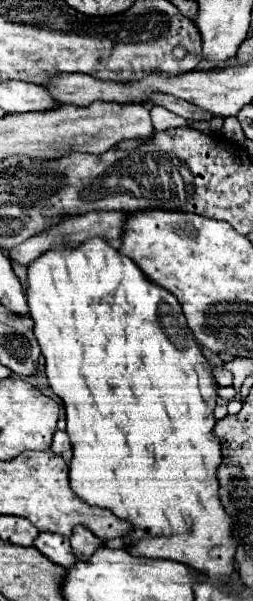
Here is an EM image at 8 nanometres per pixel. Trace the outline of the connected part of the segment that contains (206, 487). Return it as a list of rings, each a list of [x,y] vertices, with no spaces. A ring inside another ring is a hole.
[[[90,237],[90,239],[86,239],[84,243],[80,243],[78,247],[56,245],[54,249],[48,249],[48,251],[42,253],[38,259],[34,259],[32,263],[28,263],[26,301],[28,301],[28,305],[30,305],[30,317],[32,317],[32,321],[34,321],[34,335],[36,335],[38,343],[40,343],[42,355],[46,357],[46,377],[48,377],[48,383],[50,383],[50,387],[54,389],[54,393],[64,401],[64,409],[66,409],[66,431],[68,431],[68,435],[70,435],[70,439],[72,439],[72,453],[74,453],[74,457],[72,457],[72,461],[70,461],[70,485],[72,485],[72,491],[74,491],[80,499],[84,499],[86,503],[92,503],[92,505],[110,509],[110,511],[114,511],[116,517],[128,519],[128,521],[134,525],[132,535],[130,535],[130,537],[124,537],[126,543],[132,545],[132,547],[130,547],[132,555],[160,557],[160,559],[176,559],[176,561],[180,561],[180,563],[188,563],[188,565],[196,567],[196,571],[208,571],[208,575],[224,575],[224,579],[232,579],[232,563],[234,563],[236,541],[232,541],[232,525],[228,523],[228,515],[226,515],[226,511],[220,507],[220,499],[218,499],[218,495],[216,495],[216,467],[220,465],[222,455],[220,455],[220,441],[216,439],[216,435],[214,435],[214,431],[212,431],[212,429],[214,429],[214,423],[216,423],[212,411],[214,411],[214,407],[216,407],[216,389],[218,389],[218,383],[214,381],[214,375],[212,375],[212,371],[210,371],[210,365],[208,365],[206,357],[202,355],[200,347],[196,345],[196,339],[194,339],[192,331],[190,331],[188,325],[186,325],[186,319],[184,319],[184,313],[182,313],[182,307],[180,307],[178,299],[176,299],[168,289],[164,289],[164,287],[156,285],[154,281],[150,281],[150,279],[142,273],[142,269],[140,269],[130,257],[120,255],[118,249],[110,247],[108,241],[106,241],[104,237]]]

